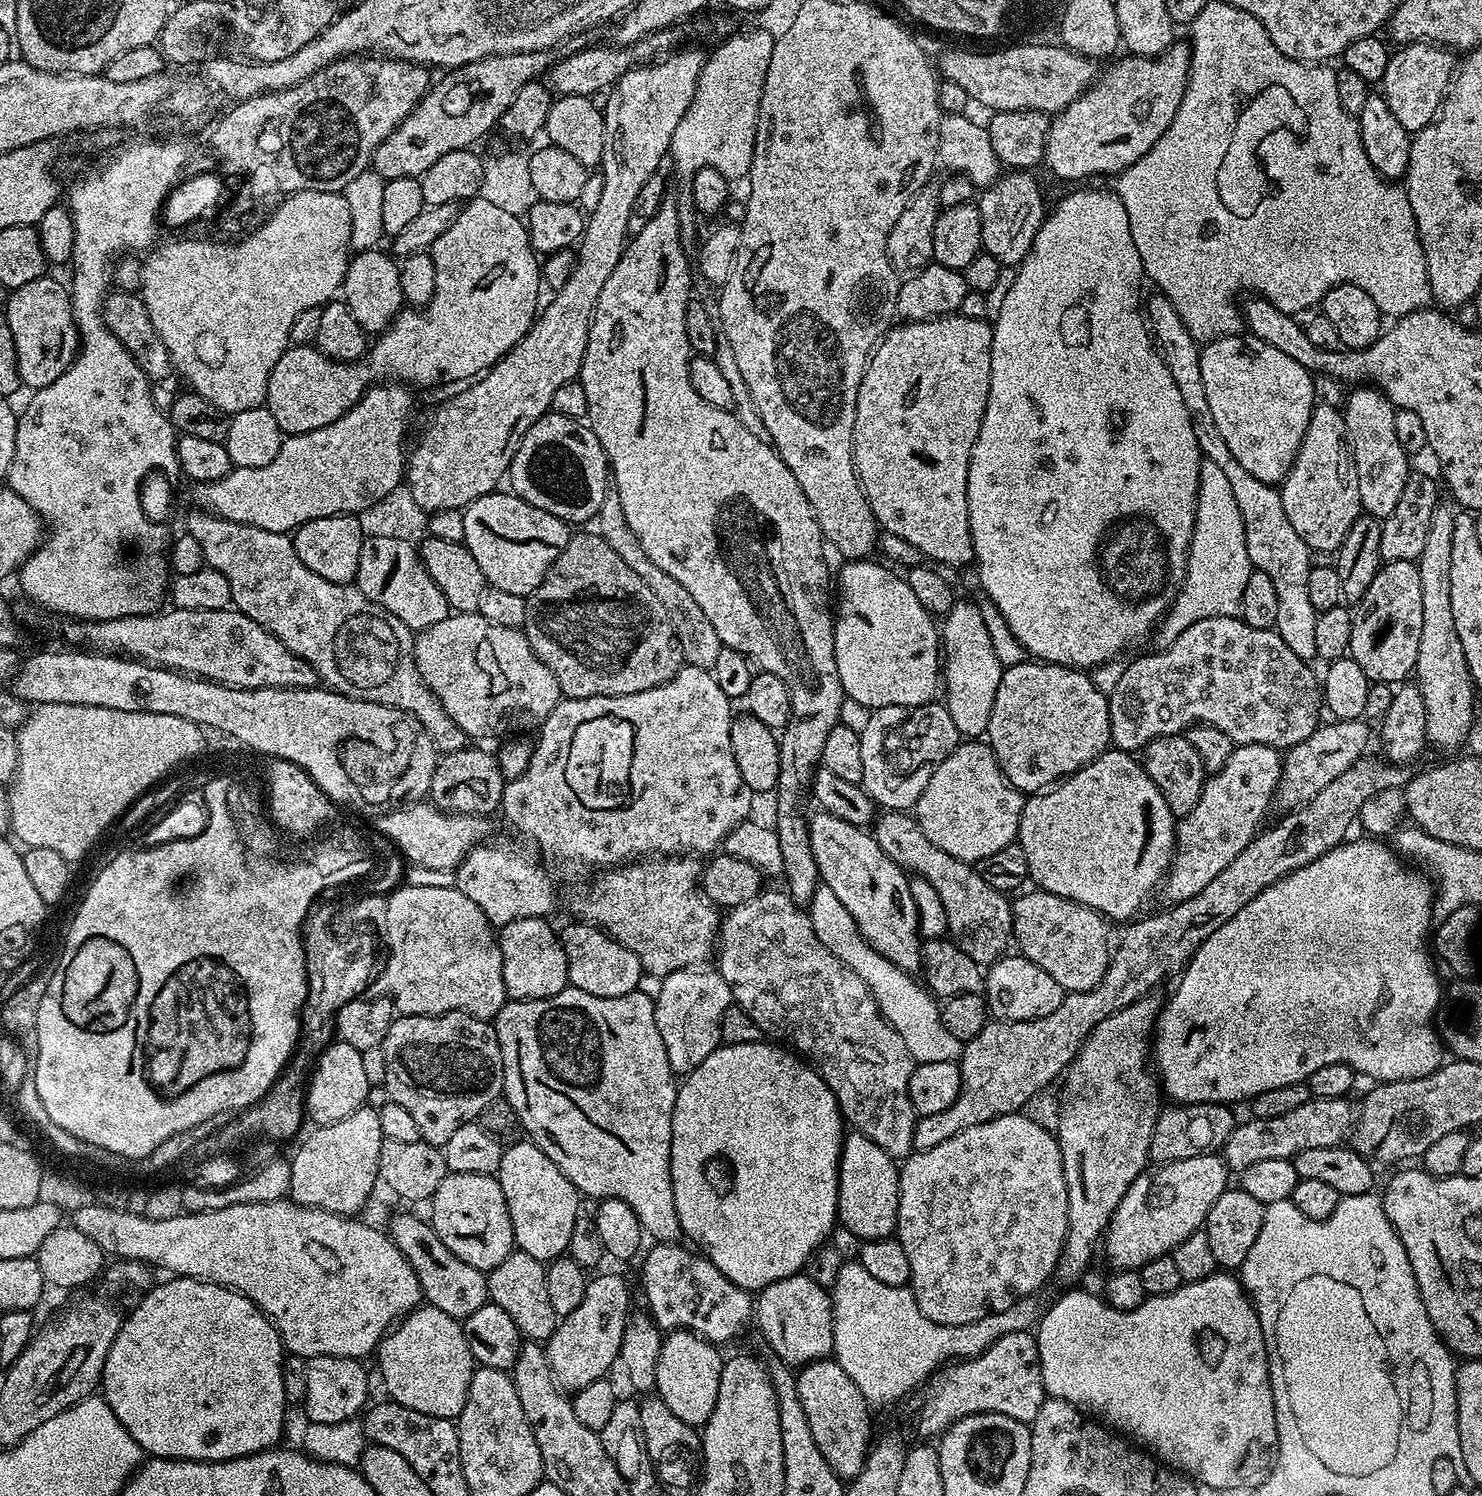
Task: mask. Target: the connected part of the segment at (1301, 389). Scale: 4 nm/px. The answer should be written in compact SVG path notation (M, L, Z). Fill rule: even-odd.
M1251 334L1223 336L1207 341L1200 349L1200 365L1202 386L1206 386L1210 414L1214 414L1214 423L1218 425L1226 446L1230 446L1230 454L1234 454L1238 463L1249 474L1254 474L1254 478L1273 486L1279 485L1292 468L1302 438L1306 434L1310 414L1318 403L1316 388L1312 385L1313 373L1294 362L1290 354L1282 354L1282 350L1266 346L1266 342Z

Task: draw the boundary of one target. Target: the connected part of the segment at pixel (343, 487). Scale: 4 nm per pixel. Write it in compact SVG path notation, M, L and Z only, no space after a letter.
M380 382L365 392L364 397L357 402L353 408L338 422L330 422L330 426L322 426L318 430L310 430L306 434L297 436L285 435L281 442L281 448L278 450L276 460L267 462L266 466L255 466L254 469L233 467L222 478L218 478L209 484L196 484L196 500L201 509L211 512L213 516L221 516L223 520L238 522L239 524L249 524L250 526L261 527L262 530L291 533L293 530L300 528L306 522L314 518L326 518L327 516L351 516L359 514L366 510L368 506L373 506L380 498L385 498L396 488L401 487L402 481L406 476L406 447L404 448L404 431L408 428L408 415L412 412L412 396L407 392L405 385L400 382Z

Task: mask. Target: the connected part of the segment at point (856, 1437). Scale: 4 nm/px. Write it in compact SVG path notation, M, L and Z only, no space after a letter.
M832 1358L815 1360L812 1364L803 1365L796 1372L796 1385L798 1398L802 1398L802 1410L806 1410L806 1418L810 1422L814 1442L818 1442L818 1450L822 1450L822 1458L830 1462L837 1476L855 1478L864 1469L864 1462L870 1451L870 1441L873 1439L872 1416L868 1413L870 1405L867 1398L861 1394L858 1386L854 1386L854 1382L850 1382L850 1374L846 1374L846 1370L842 1370L842 1366Z

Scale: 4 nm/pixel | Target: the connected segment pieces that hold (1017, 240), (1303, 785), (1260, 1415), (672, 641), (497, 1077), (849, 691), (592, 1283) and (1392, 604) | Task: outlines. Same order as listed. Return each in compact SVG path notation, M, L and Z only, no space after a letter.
M1012 170L1001 175L995 183L985 187L978 196L982 218L982 248L1002 266L1018 266L1026 258L1046 215L1040 184L1028 170Z
M1363 719L1336 720L1331 723L1321 723L1314 734L1306 738L1306 742L1298 742L1283 753L1280 785L1276 788L1274 800L1284 810L1295 810L1307 804L1310 798L1314 798L1314 794L1318 794L1318 790L1326 790L1326 786L1330 786L1338 774L1346 774L1346 770L1350 770L1350 766L1354 766L1354 762L1361 760L1367 753L1364 751L1368 748L1369 725Z
M1217 1270L1211 1276L1201 1280L1190 1280L1181 1284L1178 1290L1170 1294L1147 1297L1134 1310L1118 1310L1099 1295L1096 1297L1088 1292L1072 1291L1076 1290L1065 1291L1068 1292L1065 1296L1058 1297L1049 1308L1047 1305L1034 1332L1040 1355L1044 1390L1051 1399L1065 1400L1075 1404L1081 1412L1095 1418L1109 1429L1131 1438L1137 1445L1143 1446L1151 1455L1173 1469L1179 1470L1181 1466L1196 1468L1194 1478L1199 1478L1201 1474L1212 1474L1210 1466L1216 1466L1214 1474L1236 1474L1236 1476L1254 1474L1254 1478L1256 1474L1264 1470L1264 1466L1266 1470L1272 1470L1276 1462L1278 1422L1274 1410L1274 1394L1268 1381L1268 1351L1262 1334L1262 1322L1258 1322L1256 1307L1252 1305L1252 1297L1244 1291L1244 1285L1235 1275L1224 1270Z
M599 534L592 536L573 535L566 550L550 566L548 573L534 591L526 597L526 618L522 629L530 642L534 654L548 667L550 674L560 687L561 697L570 700L594 698L595 696L621 696L638 694L654 686L670 682L685 667L682 646L666 606L658 602L658 597L646 582L610 546Z
M448 1012L445 1016L400 1016L394 1019L389 1026L389 1032L385 1036L382 1047L386 1058L386 1078L382 1085L383 1091L388 1091L386 1093L387 1099L398 1102L398 1106L402 1106L414 1117L414 1122L418 1125L420 1131L421 1140L428 1144L442 1146L450 1138L450 1134L454 1134L454 1130L458 1130L458 1126L473 1123L480 1117L482 1110L486 1110L486 1106L490 1106L490 1102L501 1099L504 1090L502 1050L500 1049L495 1027L487 1020L479 1020L478 1017L465 1012Z
M865 558L862 560L848 560L845 568L840 572L840 596L838 592L838 607L834 612L834 658L838 662L838 676L842 678L842 686L847 699L854 702L862 702L862 706L867 708L881 708L882 706L902 706L906 710L911 710L929 703L933 699L932 696L942 684L942 632L938 627L937 621L926 610L926 606L922 606L922 602L918 602L918 597L914 594L914 590L910 590L907 579L903 575L895 576L888 568L883 568L880 564L875 564L875 559Z
M612 1272L592 1276L586 1286L586 1298L574 1314L563 1317L557 1323L552 1337L546 1341L548 1361L556 1383L569 1393L580 1392L590 1382L603 1380L620 1358L624 1331L630 1319L628 1312L628 1284Z
M1410 560L1381 563L1370 590L1354 604L1348 647L1352 660L1362 666L1362 674L1371 683L1399 685L1413 675L1421 631L1422 589L1417 565Z

